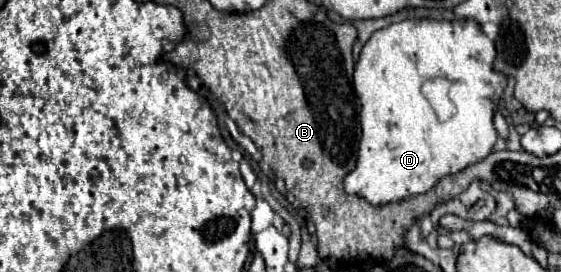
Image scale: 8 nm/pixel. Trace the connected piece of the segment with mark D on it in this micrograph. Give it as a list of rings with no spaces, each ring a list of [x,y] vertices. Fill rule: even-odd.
[[[406,19],[392,23],[366,41],[360,51],[354,69],[354,91],[360,99],[360,151],[356,169],[344,179],[344,191],[348,195],[360,195],[372,205],[400,203],[408,197],[430,191],[442,177],[454,175],[464,167],[486,159],[498,139],[494,129],[494,113],[506,89],[506,77],[492,69],[496,57],[494,43],[482,33],[480,25],[472,19],[454,21],[430,21],[430,19]],[[432,79],[448,79],[452,83],[464,83],[464,95],[458,97],[456,111],[446,121],[440,121],[428,99],[422,95],[422,83]]]

